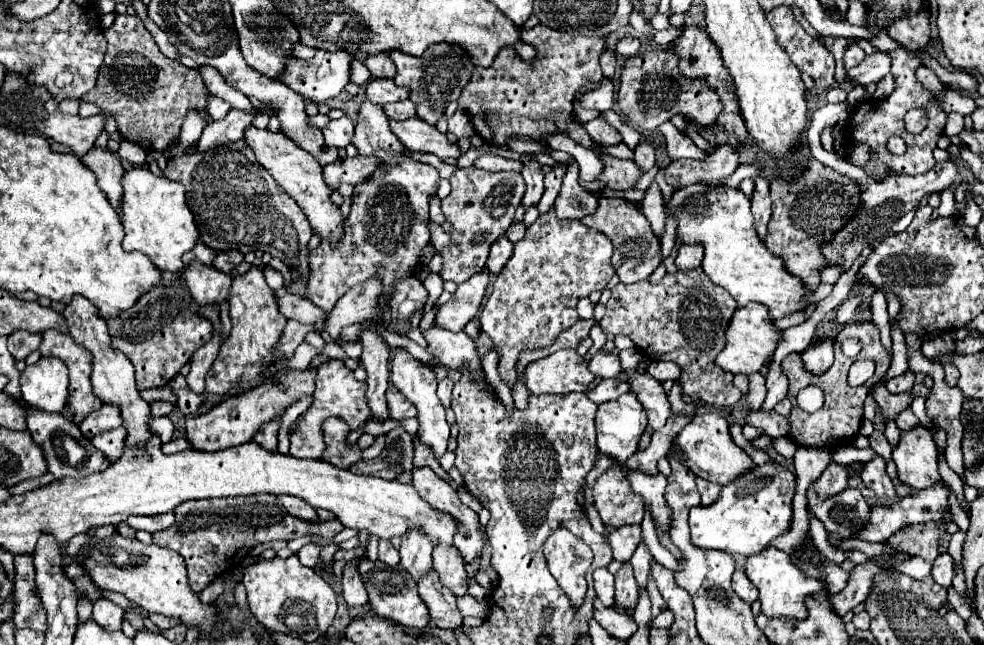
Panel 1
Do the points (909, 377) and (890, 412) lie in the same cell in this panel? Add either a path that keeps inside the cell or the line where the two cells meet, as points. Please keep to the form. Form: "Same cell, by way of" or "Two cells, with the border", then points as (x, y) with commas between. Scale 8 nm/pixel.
Two cells, with the border (886, 381), (887, 390), (889, 390), (891, 394), (899, 395), (912, 390)

